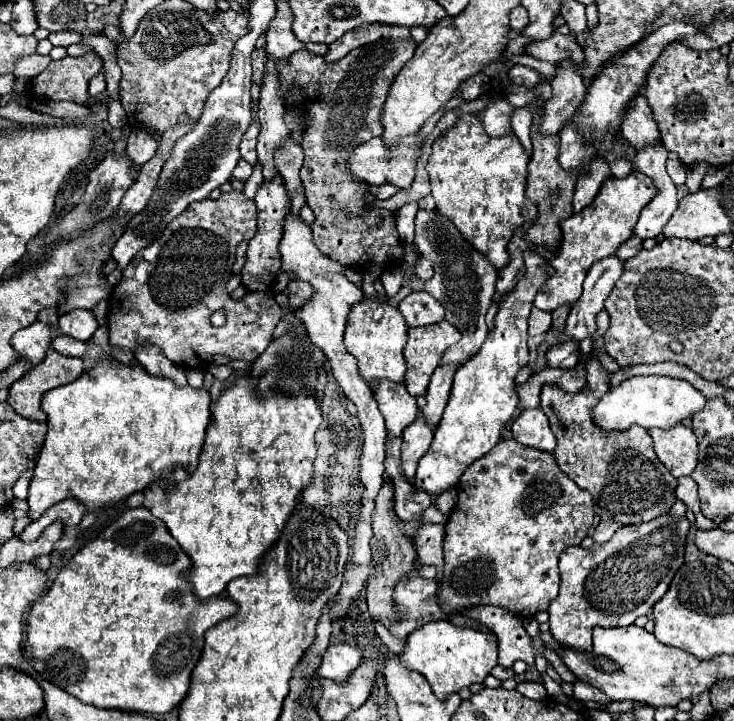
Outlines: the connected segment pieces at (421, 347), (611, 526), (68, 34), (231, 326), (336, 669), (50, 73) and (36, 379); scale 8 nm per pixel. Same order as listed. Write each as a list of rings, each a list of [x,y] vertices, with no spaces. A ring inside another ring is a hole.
[[[439,321],[423,327],[409,327],[409,341],[403,349],[403,355],[407,363],[405,387],[413,397],[425,395],[429,379],[439,367],[443,351],[459,339],[461,333],[449,321]]]
[[[609,519],[609,521],[601,521],[601,523],[595,527],[593,541],[595,541],[595,543],[607,543],[619,527],[621,527],[621,523],[617,523],[617,521],[613,521],[613,519]]]
[[[59,31],[59,33],[51,33],[49,41],[53,45],[61,45],[61,47],[67,48],[73,43],[79,43],[79,35],[77,35],[77,31]]]
[[[235,191],[223,193],[217,201],[195,201],[179,217],[175,217],[163,231],[163,235],[139,251],[131,263],[125,267],[121,281],[113,287],[109,299],[109,343],[133,351],[141,343],[155,343],[161,351],[181,367],[209,367],[215,353],[223,353],[229,359],[255,361],[273,339],[275,325],[281,319],[281,307],[270,292],[248,292],[242,300],[229,297],[225,283],[231,275],[231,265],[235,263],[235,247],[251,239],[257,231],[257,209],[255,201],[243,197]],[[217,309],[225,309],[225,327],[213,327],[209,315]]]
[[[343,641],[343,643],[329,645],[323,657],[323,665],[319,667],[317,673],[321,677],[343,683],[353,673],[353,669],[361,663],[363,655],[365,649],[357,641]]]
[[[87,51],[81,57],[67,55],[51,61],[49,67],[31,81],[31,93],[51,101],[85,103],[89,99],[87,85],[101,69],[103,61],[95,51]]]
[[[49,349],[43,363],[29,369],[9,389],[7,403],[25,419],[45,421],[47,415],[41,411],[41,397],[45,391],[75,381],[83,373],[83,361],[79,357],[59,355]]]

